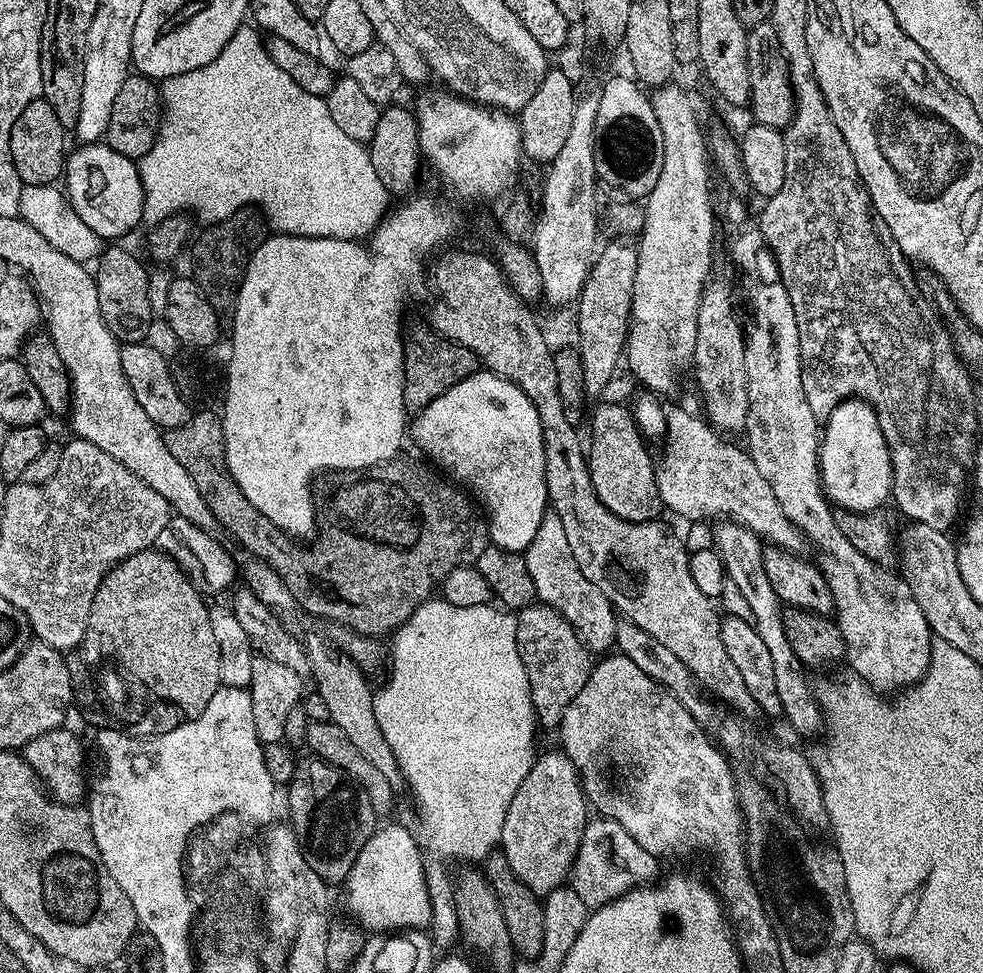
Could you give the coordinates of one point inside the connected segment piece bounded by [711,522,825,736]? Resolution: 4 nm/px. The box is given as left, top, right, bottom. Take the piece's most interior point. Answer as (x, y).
(740, 550)

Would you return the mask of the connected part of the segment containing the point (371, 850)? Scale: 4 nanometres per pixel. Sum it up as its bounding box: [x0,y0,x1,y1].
[346,824,432,934]

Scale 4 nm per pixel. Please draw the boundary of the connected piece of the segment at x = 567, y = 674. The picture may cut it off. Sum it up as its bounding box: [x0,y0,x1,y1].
[515,602,594,729]

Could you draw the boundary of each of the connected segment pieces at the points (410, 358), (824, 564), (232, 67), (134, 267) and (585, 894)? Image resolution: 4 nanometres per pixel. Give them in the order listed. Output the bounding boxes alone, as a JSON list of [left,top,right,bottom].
[[402,327,481,413],[743,276,934,694],[139,27,390,241],[94,246,152,345],[570,818,657,910]]

